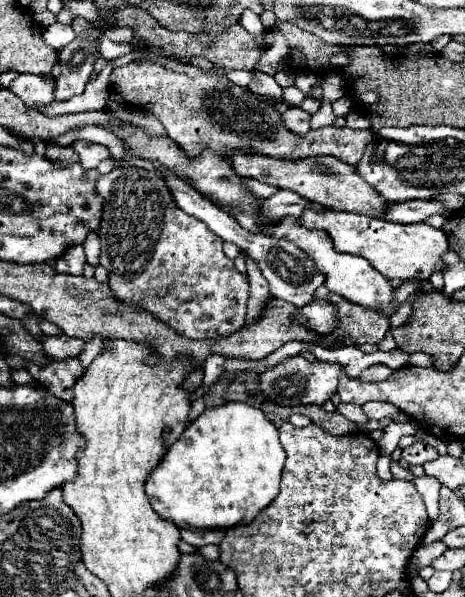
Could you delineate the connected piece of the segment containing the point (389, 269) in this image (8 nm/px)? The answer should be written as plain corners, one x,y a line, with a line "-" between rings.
304,212
300,222
308,228
326,230
338,252
348,252
366,258
382,276
396,280
428,280
434,272
442,272
446,268
444,254
448,252
448,240
442,230
432,228
428,224
392,224
382,218
368,218
364,214
348,214
348,212

